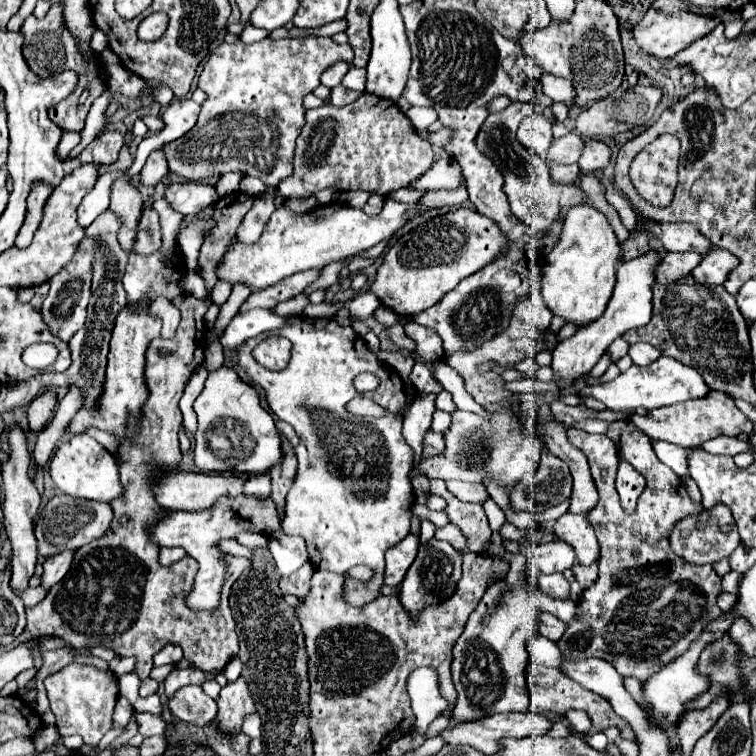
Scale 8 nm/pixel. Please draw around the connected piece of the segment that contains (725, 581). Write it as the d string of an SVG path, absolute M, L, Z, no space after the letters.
M730 571L722 577L722 589L724 591L737 594L738 585L740 583L741 574L736 571Z

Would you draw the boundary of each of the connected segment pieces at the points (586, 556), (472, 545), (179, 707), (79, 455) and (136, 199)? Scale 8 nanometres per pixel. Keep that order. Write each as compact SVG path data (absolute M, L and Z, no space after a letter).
M566 511L556 523L554 523L554 535L566 543L570 543L576 551L576 559L582 565L598 563L598 539L594 535L592 525L586 521L580 513Z
M430 479L430 493L446 499L446 503L448 503L446 513L448 513L450 521L456 527L460 527L460 531L464 533L464 537L468 541L466 553L484 553L486 543L490 541L490 535L492 535L492 529L488 525L482 505L462 503L446 489L446 483L440 479Z
M188 685L182 687L166 705L172 715L180 721L188 721L190 725L196 727L204 727L206 723L210 723L216 713L218 713L218 705L214 699L210 699L202 687L196 685Z
M86 433L74 435L68 443L60 445L50 461L50 477L60 491L80 499L94 501L112 501L122 495L122 485L118 477L118 465L114 457L92 437Z
M120 177L110 187L110 211L114 211L120 221L118 241L126 251L132 251L138 215L142 209L142 195L138 187L130 183L130 177Z

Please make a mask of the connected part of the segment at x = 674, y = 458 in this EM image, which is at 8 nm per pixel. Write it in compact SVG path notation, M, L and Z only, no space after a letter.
M654 441L654 451L658 455L658 459L668 465L670 469L674 469L674 473L680 477L680 479L686 479L688 477L688 465L686 465L686 451L684 447L678 447L678 445L670 445L666 441Z

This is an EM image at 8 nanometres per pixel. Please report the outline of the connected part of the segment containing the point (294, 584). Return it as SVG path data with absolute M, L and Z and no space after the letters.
M304 563L298 571L294 571L292 575L288 577L282 577L280 579L280 589L282 593L290 593L290 595L296 595L296 597L306 597L308 591L310 591L310 581L308 581L308 569L312 565L310 563Z

